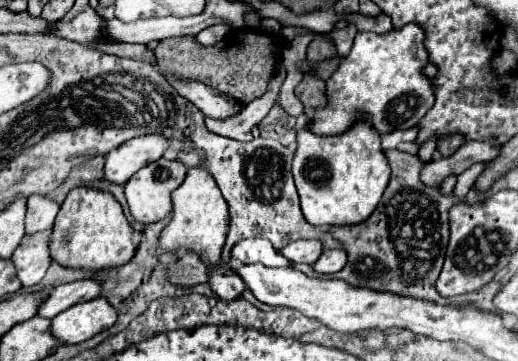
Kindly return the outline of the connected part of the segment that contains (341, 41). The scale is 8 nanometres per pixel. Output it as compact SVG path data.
M348 23L345 28L335 29L329 33L336 49L339 50L337 51L339 55L346 57L349 54L357 32L358 30L355 25Z

